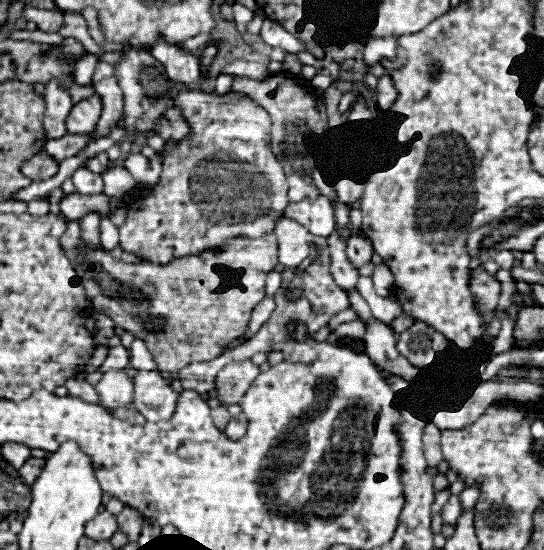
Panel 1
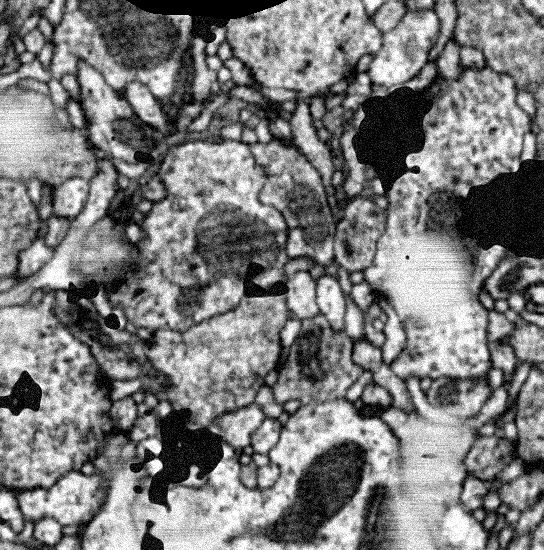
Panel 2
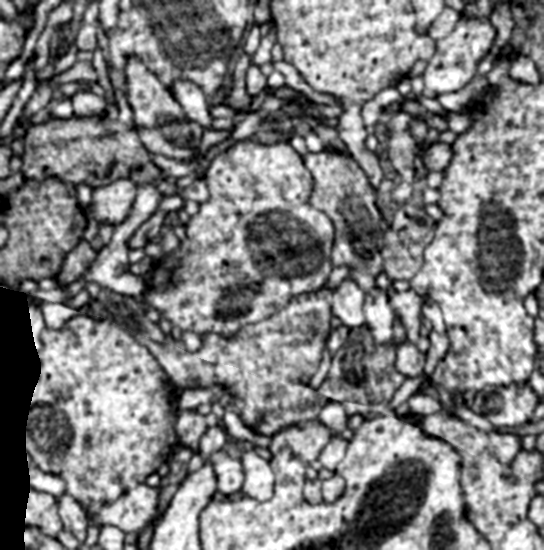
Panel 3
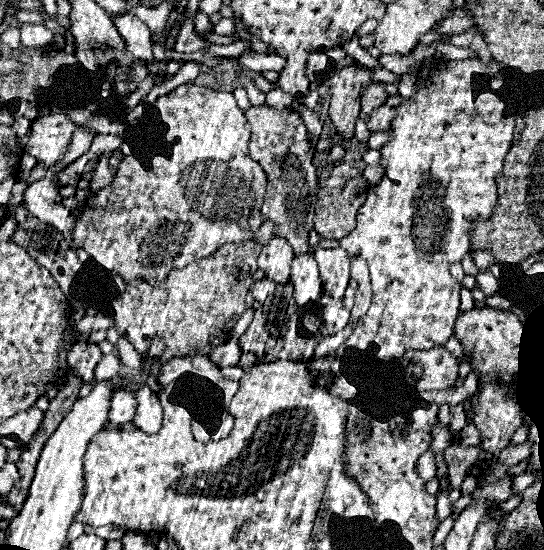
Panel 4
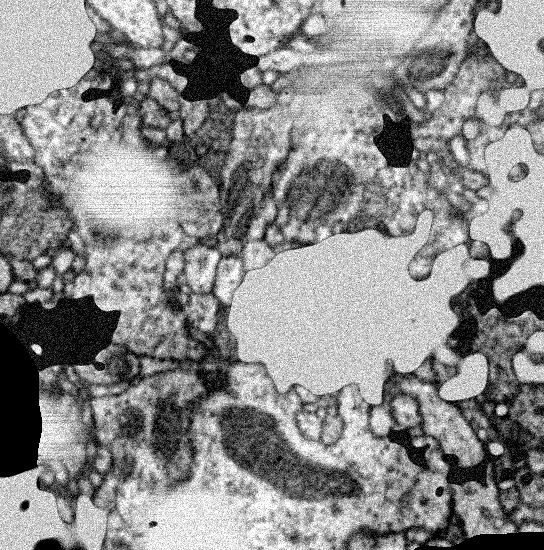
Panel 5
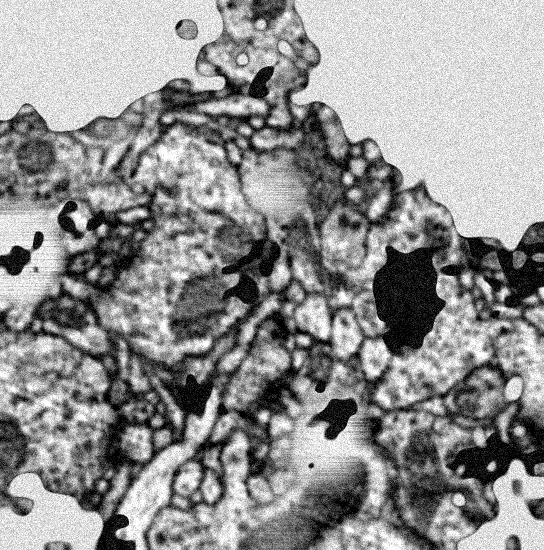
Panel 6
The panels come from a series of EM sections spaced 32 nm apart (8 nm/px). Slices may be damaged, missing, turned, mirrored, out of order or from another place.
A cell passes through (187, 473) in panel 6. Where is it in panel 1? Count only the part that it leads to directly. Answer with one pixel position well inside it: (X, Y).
(116, 389)

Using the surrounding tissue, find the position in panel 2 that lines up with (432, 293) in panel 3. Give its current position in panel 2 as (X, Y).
(386, 285)

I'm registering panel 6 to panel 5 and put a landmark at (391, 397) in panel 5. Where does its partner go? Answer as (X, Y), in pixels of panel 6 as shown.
(196, 462)

